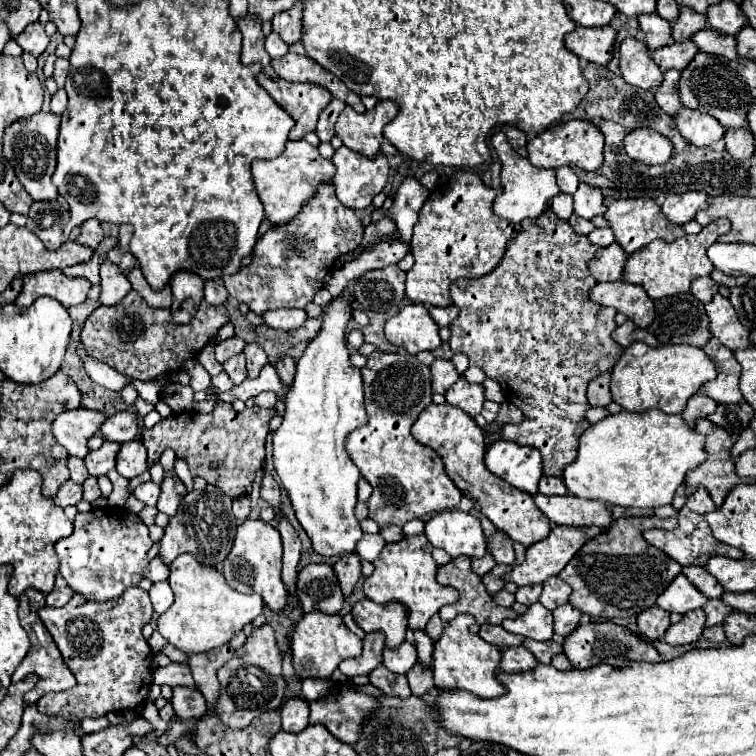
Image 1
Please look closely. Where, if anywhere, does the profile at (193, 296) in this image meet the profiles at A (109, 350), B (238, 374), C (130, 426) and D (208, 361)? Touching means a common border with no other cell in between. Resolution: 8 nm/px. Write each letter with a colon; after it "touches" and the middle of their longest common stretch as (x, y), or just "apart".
A: touches (189, 320)
B: apart
C: apart
D: apart

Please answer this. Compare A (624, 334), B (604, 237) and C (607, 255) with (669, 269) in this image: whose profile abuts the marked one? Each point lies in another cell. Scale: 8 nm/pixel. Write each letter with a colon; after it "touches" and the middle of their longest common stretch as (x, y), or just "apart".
A: apart
B: apart
C: touches (624, 267)

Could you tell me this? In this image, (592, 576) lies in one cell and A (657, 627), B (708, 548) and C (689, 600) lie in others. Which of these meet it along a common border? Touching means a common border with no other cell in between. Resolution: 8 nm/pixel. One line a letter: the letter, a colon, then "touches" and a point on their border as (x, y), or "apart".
A: touches (646, 609)
B: touches (658, 547)
C: touches (667, 586)

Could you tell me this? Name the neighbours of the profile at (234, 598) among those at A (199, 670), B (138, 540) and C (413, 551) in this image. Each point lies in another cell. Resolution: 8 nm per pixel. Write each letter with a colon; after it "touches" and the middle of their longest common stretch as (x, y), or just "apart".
A: touches (209, 650)
B: apart
C: apart

